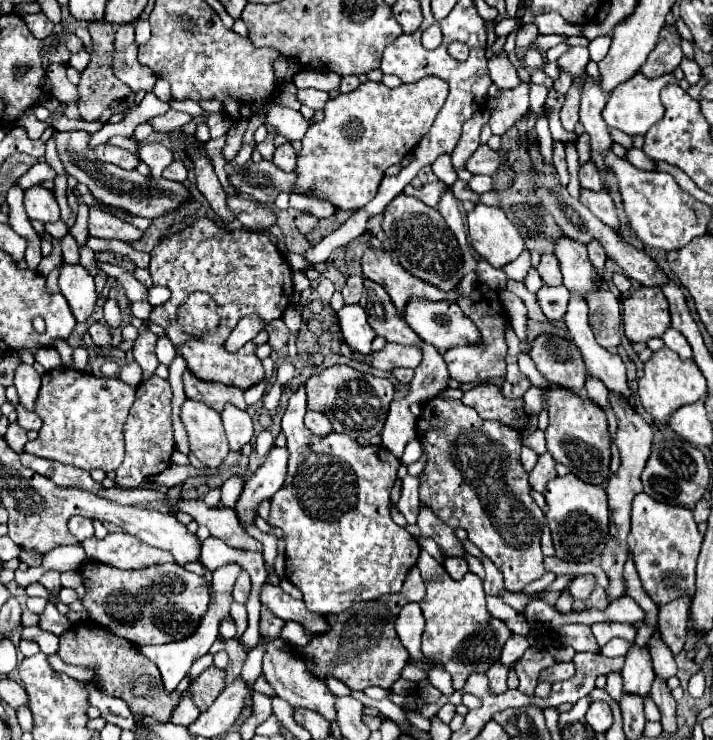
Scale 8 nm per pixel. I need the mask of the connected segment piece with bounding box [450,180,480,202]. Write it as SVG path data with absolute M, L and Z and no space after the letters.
M456 180L454 184L452 184L452 194L458 198L458 200L470 200L470 202L480 202L480 196L476 194L476 192L472 192L470 188L468 188L468 184L466 182L462 182L462 180Z

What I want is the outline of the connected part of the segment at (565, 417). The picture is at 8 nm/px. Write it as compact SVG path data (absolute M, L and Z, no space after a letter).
M550 386L542 390L542 402L548 410L548 428L546 428L546 446L552 458L572 470L578 478L590 484L602 484L602 478L610 474L610 432L606 412L596 406L590 398L580 398L570 388Z

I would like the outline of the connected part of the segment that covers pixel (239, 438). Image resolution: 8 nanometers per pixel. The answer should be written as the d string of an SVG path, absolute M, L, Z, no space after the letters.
M226 404L222 410L222 422L224 430L230 442L230 450L240 450L244 444L248 444L254 436L252 418L246 410L236 410L234 404Z

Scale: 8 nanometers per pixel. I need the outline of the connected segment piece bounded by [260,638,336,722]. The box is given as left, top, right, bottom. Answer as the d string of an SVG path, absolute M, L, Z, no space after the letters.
M260 638L262 644L268 646L268 652L264 654L264 662L262 662L262 672L268 680L268 684L274 688L276 696L286 700L292 708L308 708L318 712L320 716L324 716L326 720L334 722L336 720L336 696L328 690L328 686L318 680L316 676L312 676L304 664L304 660L296 658L290 652L290 646L284 640L268 640L268 638Z

